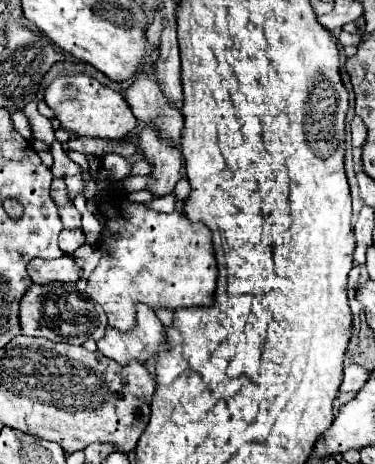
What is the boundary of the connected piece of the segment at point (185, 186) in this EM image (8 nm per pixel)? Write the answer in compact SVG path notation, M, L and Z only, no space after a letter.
M183 176L179 180L179 182L176 184L174 192L177 195L176 210L184 212L183 205L185 203L185 199L190 193L190 184L186 176Z

